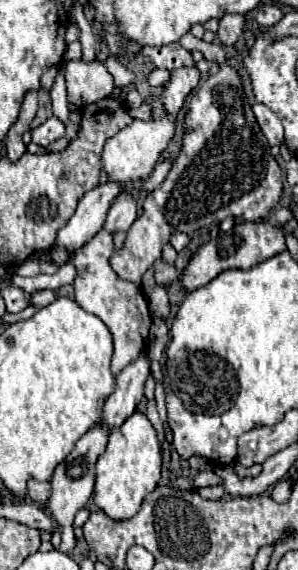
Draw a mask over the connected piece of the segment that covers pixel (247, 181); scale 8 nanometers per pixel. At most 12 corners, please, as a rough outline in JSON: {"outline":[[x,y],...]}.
{"outline":[[226,60],[112,270],[134,284],[174,230],[266,218],[282,170]]}

